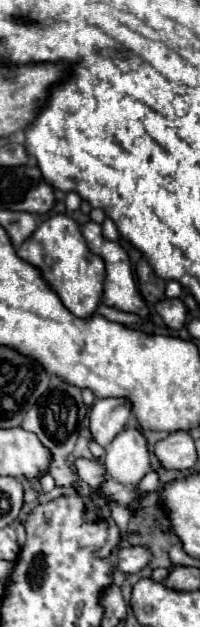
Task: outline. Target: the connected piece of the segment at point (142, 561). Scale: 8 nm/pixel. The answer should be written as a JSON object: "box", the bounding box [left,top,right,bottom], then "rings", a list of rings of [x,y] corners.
{"box":[116,546,152,572],"rings":[[[130,546],[130,548],[120,548],[118,550],[118,560],[116,566],[126,572],[140,572],[146,564],[150,564],[152,560],[152,552],[146,546]]]}

